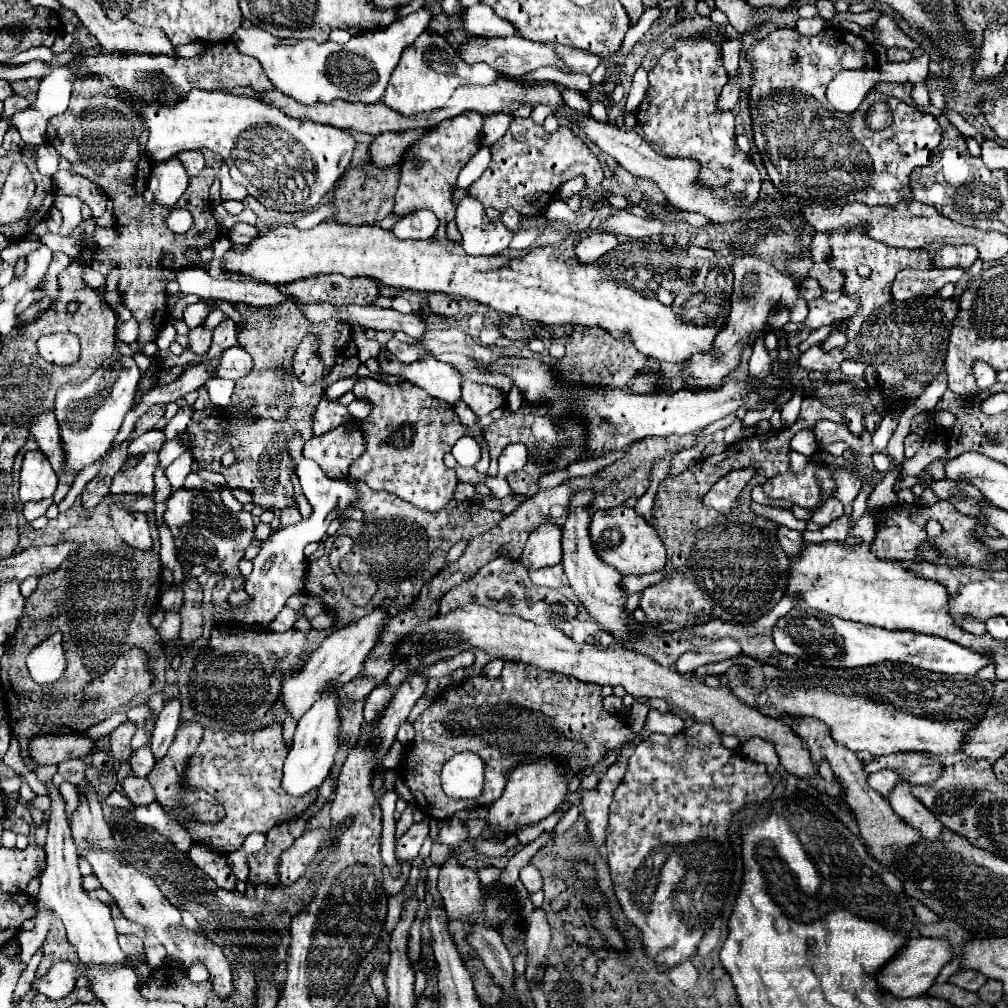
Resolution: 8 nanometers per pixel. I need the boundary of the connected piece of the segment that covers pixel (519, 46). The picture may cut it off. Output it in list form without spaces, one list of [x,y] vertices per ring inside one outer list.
[[[510,36],[510,38],[476,38],[476,40],[468,40],[466,44],[458,46],[458,54],[464,62],[468,64],[476,64],[476,62],[486,62],[492,68],[510,74],[510,76],[524,76],[530,70],[536,70],[540,66],[554,66],[560,68],[562,72],[568,72],[562,66],[562,60],[554,54],[552,48],[540,44],[540,42],[530,42],[524,40],[520,36]]]

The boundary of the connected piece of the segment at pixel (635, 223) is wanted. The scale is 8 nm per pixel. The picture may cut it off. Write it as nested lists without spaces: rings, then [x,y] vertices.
[[[624,208],[624,210],[610,212],[608,218],[600,222],[598,230],[606,230],[606,232],[612,230],[628,238],[640,238],[640,236],[650,236],[650,234],[662,234],[662,224],[652,218],[636,216],[628,208]]]

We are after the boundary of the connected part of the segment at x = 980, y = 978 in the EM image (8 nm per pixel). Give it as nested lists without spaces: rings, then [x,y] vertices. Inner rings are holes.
[[[960,970],[960,972],[956,972],[956,974],[952,974],[948,978],[948,982],[956,984],[956,986],[960,986],[964,990],[972,990],[972,992],[976,992],[986,980],[988,978],[982,972],[976,972],[976,970]]]

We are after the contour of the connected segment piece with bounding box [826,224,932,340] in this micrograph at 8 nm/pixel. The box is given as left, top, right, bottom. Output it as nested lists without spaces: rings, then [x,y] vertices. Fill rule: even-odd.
[[[860,224],[860,228],[848,228],[848,230],[836,230],[830,234],[830,258],[826,260],[830,268],[840,270],[840,274],[844,276],[844,294],[848,298],[858,300],[860,308],[856,314],[852,314],[846,320],[846,336],[848,340],[852,340],[852,336],[856,336],[856,332],[860,332],[864,320],[868,320],[868,316],[884,304],[892,304],[894,298],[890,294],[890,286],[892,280],[896,278],[896,274],[904,268],[920,268],[920,270],[930,270],[932,268],[932,256],[926,248],[916,248],[916,250],[906,250],[906,248],[894,248],[888,244],[882,244],[880,240],[872,240],[872,236],[868,236],[868,232],[864,232],[864,224]],[[866,264],[872,274],[870,278],[860,278],[858,276],[858,266]]]

